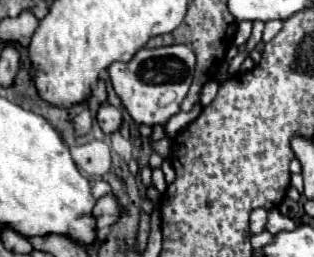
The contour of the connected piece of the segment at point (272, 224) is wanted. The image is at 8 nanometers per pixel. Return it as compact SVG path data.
M273 207L271 211L269 211L269 219L267 219L267 225L265 225L265 229L269 231L269 233L279 233L279 231L289 231L289 229L295 229L295 221L293 219L289 219L287 215L283 215L277 207Z

